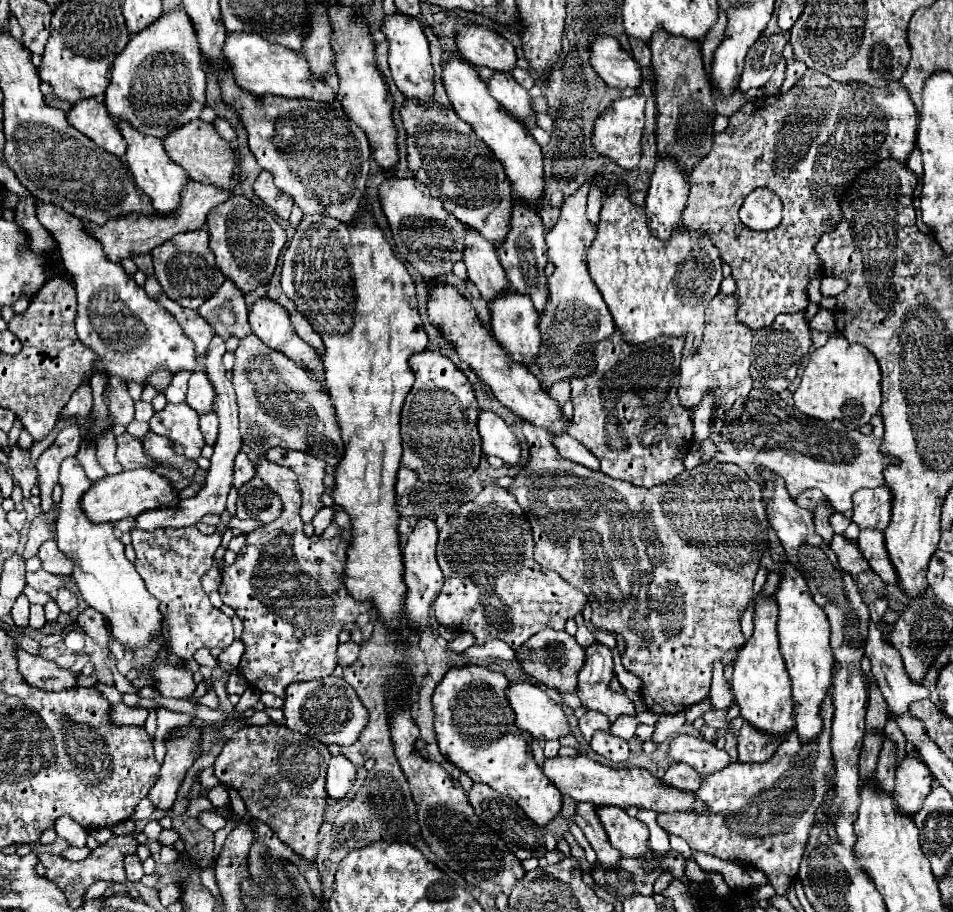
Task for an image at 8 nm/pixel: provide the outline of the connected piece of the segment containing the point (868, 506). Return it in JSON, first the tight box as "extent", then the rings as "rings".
{"extent":[852,486,892,532],"rings":[[[880,486],[874,490],[862,488],[854,494],[852,522],[858,524],[860,530],[874,528],[884,532],[890,522],[890,510],[892,510],[892,502],[890,502],[888,486]]]}

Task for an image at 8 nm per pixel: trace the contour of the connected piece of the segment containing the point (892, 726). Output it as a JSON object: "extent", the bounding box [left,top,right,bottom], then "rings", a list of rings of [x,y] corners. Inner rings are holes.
{"extent":[885,719,906,769],"rings":[[[888,719],[885,725],[885,735],[887,738],[892,740],[896,745],[896,764],[895,768],[897,769],[900,762],[905,758],[906,756],[906,738],[903,735],[903,733],[900,731],[898,725],[894,720]]]}

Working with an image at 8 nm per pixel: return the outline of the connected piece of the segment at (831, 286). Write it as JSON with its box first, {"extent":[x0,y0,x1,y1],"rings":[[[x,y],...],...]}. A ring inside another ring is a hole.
{"extent":[822,276,848,296],"rings":[[[828,276],[822,280],[822,296],[838,296],[840,292],[844,292],[848,286],[848,282],[844,278],[834,278]]]}

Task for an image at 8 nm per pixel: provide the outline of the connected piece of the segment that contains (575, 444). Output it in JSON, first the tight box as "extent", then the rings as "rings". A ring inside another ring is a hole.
{"extent":[553,434,600,470],"rings":[[[568,434],[554,436],[553,445],[560,455],[576,464],[582,464],[590,470],[600,470],[600,460],[583,444]]]}

